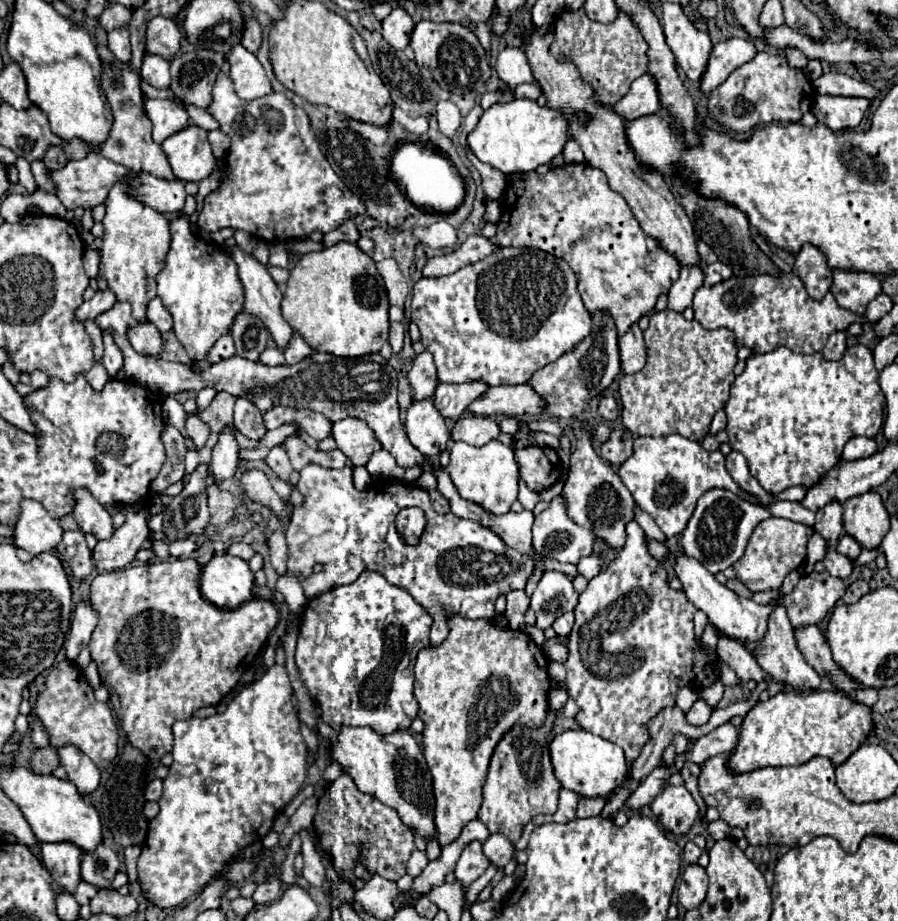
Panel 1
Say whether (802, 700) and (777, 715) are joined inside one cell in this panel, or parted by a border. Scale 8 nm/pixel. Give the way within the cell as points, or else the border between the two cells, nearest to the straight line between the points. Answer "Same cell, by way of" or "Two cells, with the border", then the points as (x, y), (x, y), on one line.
Same cell, by way of (788, 703)

